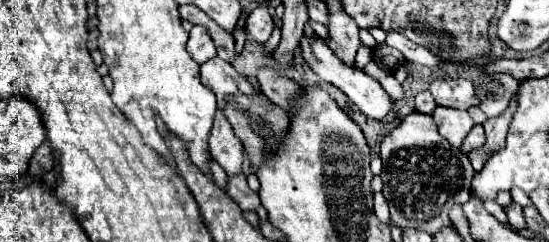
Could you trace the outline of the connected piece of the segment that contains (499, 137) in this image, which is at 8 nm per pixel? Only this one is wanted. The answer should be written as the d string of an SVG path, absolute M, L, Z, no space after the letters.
M512 98L510 108L498 116L498 118L490 118L484 122L484 130L486 130L486 144L484 148L490 152L502 150L506 144L506 132L508 132L508 124L512 120L512 112L516 110L516 98Z

